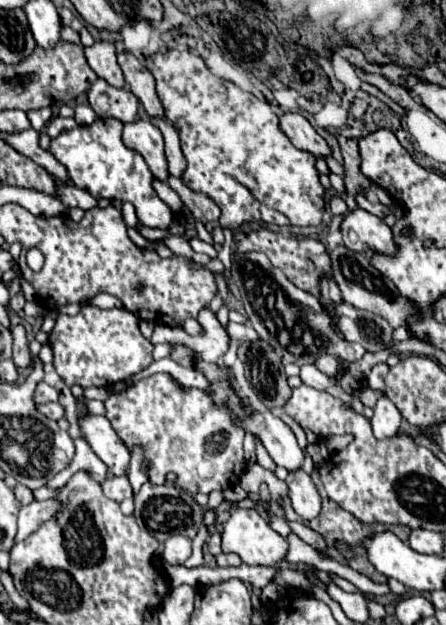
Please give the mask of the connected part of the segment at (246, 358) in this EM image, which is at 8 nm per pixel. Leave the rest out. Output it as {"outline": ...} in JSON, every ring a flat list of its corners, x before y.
{"outline":[[245,341,239,347,239,359,245,365,245,377,263,405,273,411,277,407,285,407,291,395,291,387,287,385,287,377,283,371,283,361,277,357,275,349,269,347,267,341,249,343]]}

